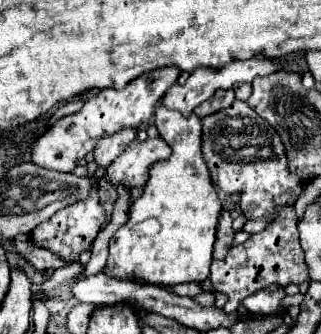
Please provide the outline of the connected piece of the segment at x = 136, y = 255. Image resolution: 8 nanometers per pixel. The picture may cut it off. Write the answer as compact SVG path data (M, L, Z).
M158 106L154 116L154 124L172 148L172 154L150 166L148 182L128 210L128 222L120 226L110 240L106 274L174 286L178 282L194 282L210 276L208 266L212 264L212 246L222 202L202 158L202 120L194 112L182 116L164 106Z

